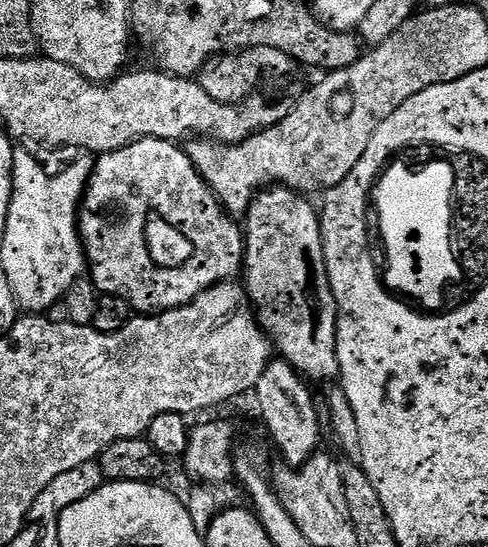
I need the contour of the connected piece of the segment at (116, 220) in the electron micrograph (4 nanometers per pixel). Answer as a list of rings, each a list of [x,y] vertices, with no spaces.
[[[142,138],[139,142],[129,144],[120,150],[98,155],[91,171],[91,179],[87,181],[87,191],[79,208],[79,237],[83,239],[83,251],[87,253],[89,278],[95,283],[99,294],[121,296],[132,308],[132,311],[142,312],[150,316],[156,312],[181,308],[189,304],[201,292],[205,292],[217,282],[225,282],[236,277],[235,274],[245,266],[245,234],[234,217],[224,210],[218,196],[205,184],[205,180],[197,172],[193,160],[189,160],[186,149],[175,142],[166,142],[160,138]]]

